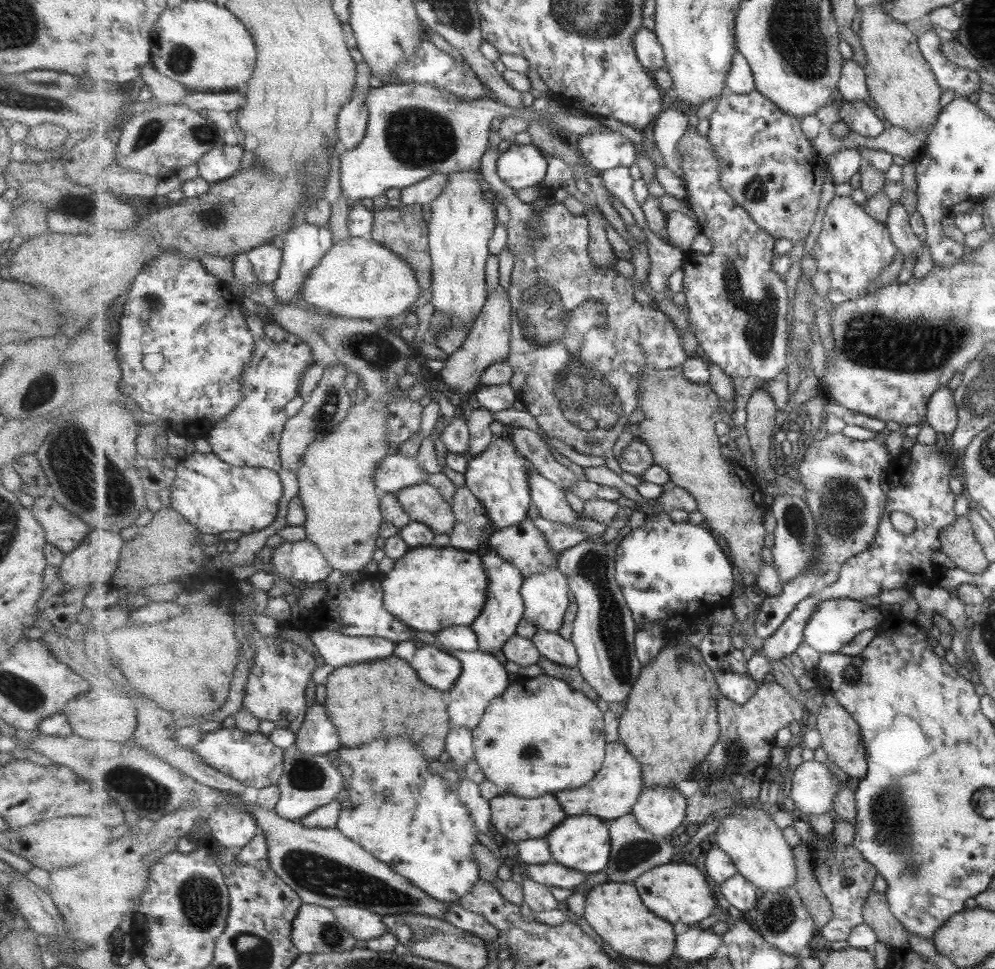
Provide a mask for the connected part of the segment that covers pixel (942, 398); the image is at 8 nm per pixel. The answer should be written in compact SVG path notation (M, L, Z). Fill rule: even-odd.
M939 387L930 396L926 404L925 424L929 425L941 436L943 433L951 432L956 427L959 411L955 408L953 391L948 387Z

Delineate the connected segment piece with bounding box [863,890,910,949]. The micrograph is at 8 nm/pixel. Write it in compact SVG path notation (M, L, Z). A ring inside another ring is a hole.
M872 890L863 911L864 922L875 929L878 940L891 947L905 949L908 946L907 932L891 912L886 893Z

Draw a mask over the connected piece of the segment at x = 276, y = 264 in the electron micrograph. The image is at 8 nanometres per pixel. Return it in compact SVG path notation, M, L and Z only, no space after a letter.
M269 242L248 252L248 257L260 282L272 285L279 278L283 262L282 248L276 248Z

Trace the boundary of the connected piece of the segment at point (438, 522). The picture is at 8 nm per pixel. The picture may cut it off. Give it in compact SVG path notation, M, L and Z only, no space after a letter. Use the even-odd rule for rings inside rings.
M425 482L402 488L397 492L403 509L412 521L429 526L435 534L451 534L456 519L452 504L449 504L431 484Z

